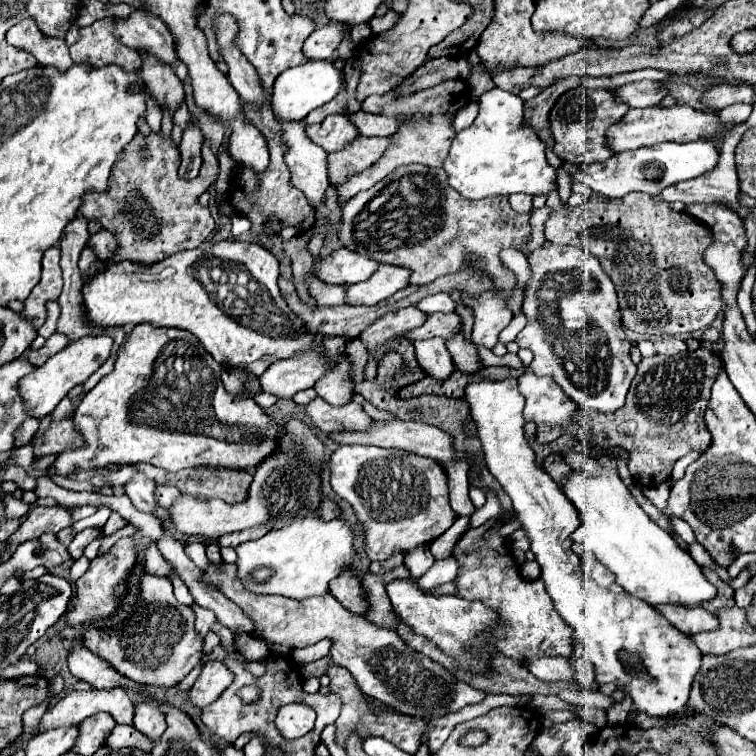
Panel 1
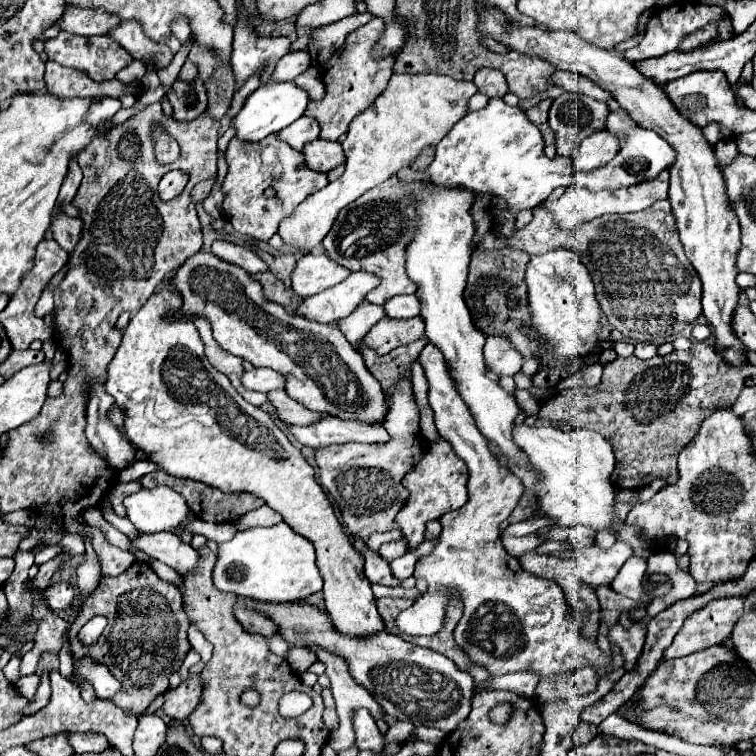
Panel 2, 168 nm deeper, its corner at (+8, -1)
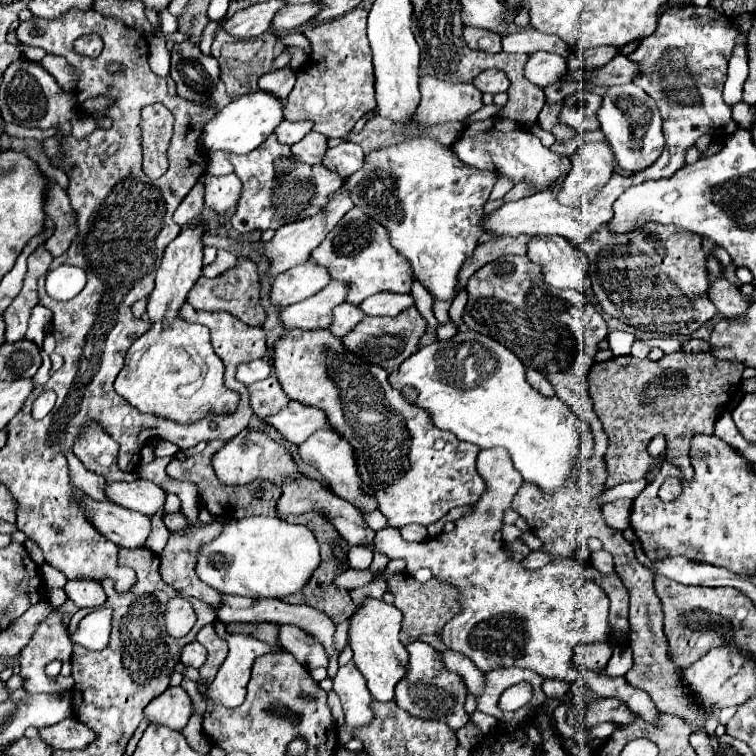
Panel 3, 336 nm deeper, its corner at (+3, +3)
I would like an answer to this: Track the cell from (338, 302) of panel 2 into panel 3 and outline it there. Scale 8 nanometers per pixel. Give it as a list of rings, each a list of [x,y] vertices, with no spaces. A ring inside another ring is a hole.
[[[331,281],[317,295],[289,305],[281,313],[281,321],[285,329],[301,327],[301,329],[321,329],[329,327],[333,317],[333,307],[345,303],[345,295],[349,293],[349,285],[341,281]]]

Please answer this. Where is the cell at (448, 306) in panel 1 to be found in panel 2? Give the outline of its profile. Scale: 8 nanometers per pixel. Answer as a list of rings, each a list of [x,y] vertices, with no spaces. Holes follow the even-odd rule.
[[[396,295],[384,303],[384,313],[390,319],[408,319],[420,315],[416,295]]]

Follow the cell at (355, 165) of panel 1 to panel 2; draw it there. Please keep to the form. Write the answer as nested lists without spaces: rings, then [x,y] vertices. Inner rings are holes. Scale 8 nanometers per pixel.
[[[314,139],[302,147],[304,163],[314,171],[328,171],[338,167],[344,161],[344,149],[336,141]]]

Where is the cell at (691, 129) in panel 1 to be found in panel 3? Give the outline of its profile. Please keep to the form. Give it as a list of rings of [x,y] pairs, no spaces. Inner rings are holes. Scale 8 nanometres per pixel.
[[[607,141],[583,143],[571,155],[571,169],[559,191],[559,201],[577,205],[593,199],[613,175],[613,151]]]

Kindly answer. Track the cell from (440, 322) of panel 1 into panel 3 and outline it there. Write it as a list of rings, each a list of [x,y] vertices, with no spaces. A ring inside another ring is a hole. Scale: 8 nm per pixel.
[[[411,307],[401,311],[401,315],[395,315],[395,317],[365,317],[353,331],[349,331],[343,337],[343,343],[361,359],[391,371],[391,369],[397,369],[411,353],[417,351],[417,343],[419,343],[419,337],[425,333],[425,327],[427,327],[425,319],[419,315],[415,307]]]

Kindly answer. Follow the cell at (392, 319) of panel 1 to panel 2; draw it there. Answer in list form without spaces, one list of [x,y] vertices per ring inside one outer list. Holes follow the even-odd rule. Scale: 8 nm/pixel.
[[[362,301],[348,317],[340,319],[338,323],[338,329],[344,333],[344,337],[352,343],[352,345],[358,345],[362,341],[362,337],[368,333],[368,329],[384,319],[384,309],[378,307],[378,305],[372,305],[368,301]]]

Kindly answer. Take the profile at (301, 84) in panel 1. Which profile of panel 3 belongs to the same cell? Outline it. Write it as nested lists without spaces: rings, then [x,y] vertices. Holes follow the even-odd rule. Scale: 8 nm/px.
[[[267,91],[247,93],[247,95],[231,101],[221,111],[217,111],[217,115],[207,123],[205,135],[201,139],[203,151],[207,155],[211,155],[213,151],[225,151],[225,153],[237,153],[237,155],[245,155],[245,153],[253,151],[285,119],[283,117],[285,103],[287,103],[285,99],[277,99],[275,95],[269,95]]]

